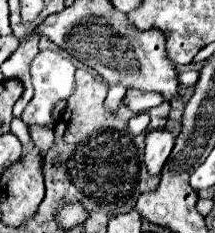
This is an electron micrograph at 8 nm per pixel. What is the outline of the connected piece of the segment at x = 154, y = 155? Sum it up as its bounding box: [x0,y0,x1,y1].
[145,130,175,176]

